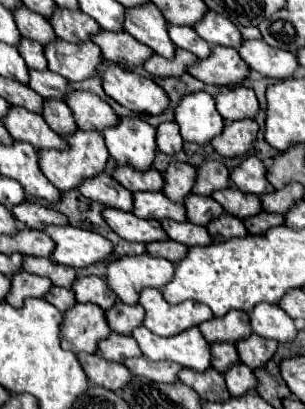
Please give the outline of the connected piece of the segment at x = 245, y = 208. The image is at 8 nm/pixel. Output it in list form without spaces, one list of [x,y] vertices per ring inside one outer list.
[[[236,187],[212,191],[210,197],[212,197],[214,201],[218,201],[224,211],[228,211],[230,215],[240,217],[240,219],[244,219],[244,217],[248,217],[248,215],[258,215],[258,211],[262,211],[258,195],[236,191]]]

